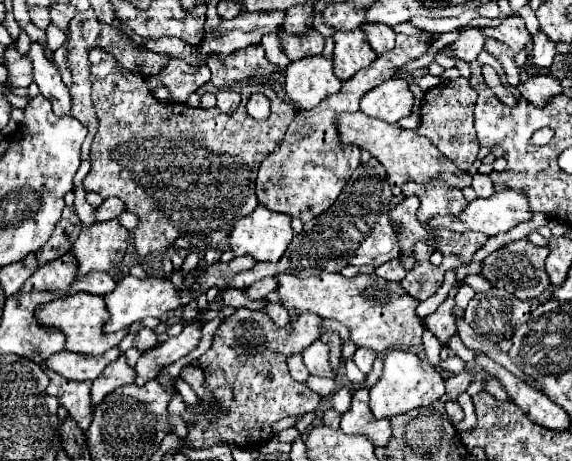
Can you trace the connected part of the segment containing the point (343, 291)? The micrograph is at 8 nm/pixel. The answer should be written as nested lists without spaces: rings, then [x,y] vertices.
[[[322,274],[318,278],[296,278],[296,276],[276,276],[278,288],[276,294],[282,298],[282,306],[286,310],[298,310],[302,312],[312,312],[322,318],[334,318],[342,322],[350,330],[350,338],[358,348],[370,348],[374,352],[386,352],[390,348],[406,348],[406,346],[418,346],[422,344],[422,322],[416,316],[416,306],[418,302],[410,298],[398,282],[388,282],[384,278],[378,278],[376,274],[356,274],[354,278],[346,278],[342,274]]]

